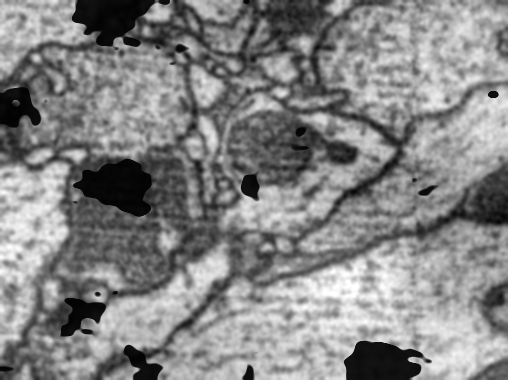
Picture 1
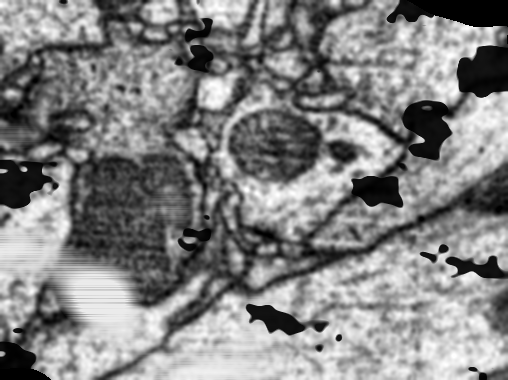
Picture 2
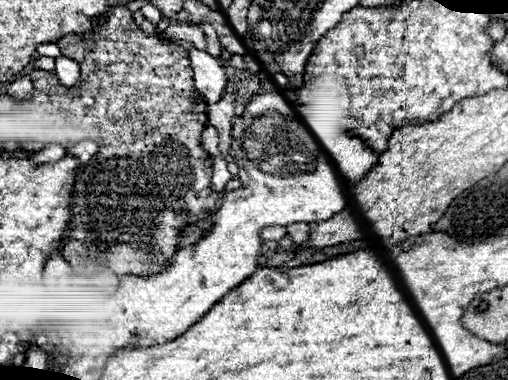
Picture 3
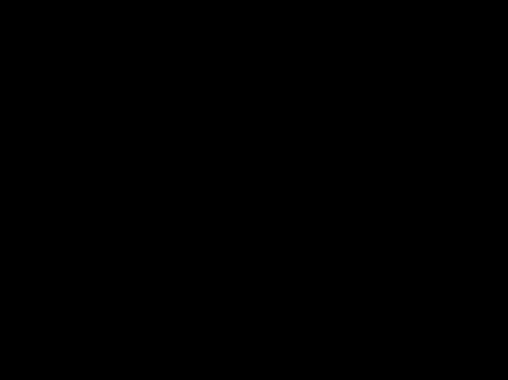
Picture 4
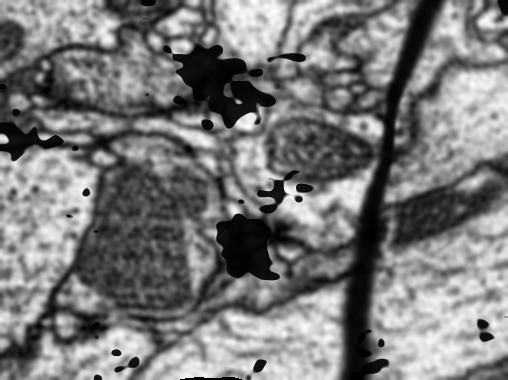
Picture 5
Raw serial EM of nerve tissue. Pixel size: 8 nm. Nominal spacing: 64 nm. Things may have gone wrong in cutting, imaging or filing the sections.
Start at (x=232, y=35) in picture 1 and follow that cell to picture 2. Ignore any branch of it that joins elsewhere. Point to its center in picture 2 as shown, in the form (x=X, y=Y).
(x=227, y=44)

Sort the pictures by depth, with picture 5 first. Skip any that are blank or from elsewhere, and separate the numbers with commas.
5, 2, 1, 3

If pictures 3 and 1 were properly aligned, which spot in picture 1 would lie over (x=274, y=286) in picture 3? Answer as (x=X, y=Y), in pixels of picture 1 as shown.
(x=259, y=295)

